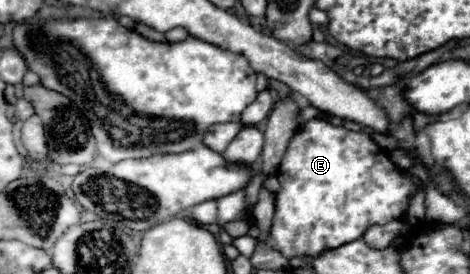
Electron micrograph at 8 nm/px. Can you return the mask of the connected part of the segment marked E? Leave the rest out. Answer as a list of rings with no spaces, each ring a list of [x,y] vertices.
[[[320,118],[306,122],[292,138],[278,172],[278,180],[280,192],[276,196],[276,214],[268,244],[286,258],[304,254],[318,256],[322,250],[338,248],[346,242],[362,238],[372,224],[402,218],[408,208],[408,198],[416,190],[410,178],[392,164],[392,160],[382,148],[378,148],[368,132],[352,132]]]

